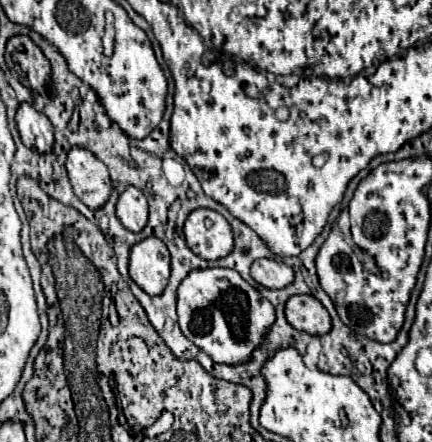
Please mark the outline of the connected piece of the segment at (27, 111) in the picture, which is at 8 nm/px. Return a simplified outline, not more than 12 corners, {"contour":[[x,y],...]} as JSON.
{"contour":[[22,103],[16,123],[26,147],[52,153],[54,127]]}

